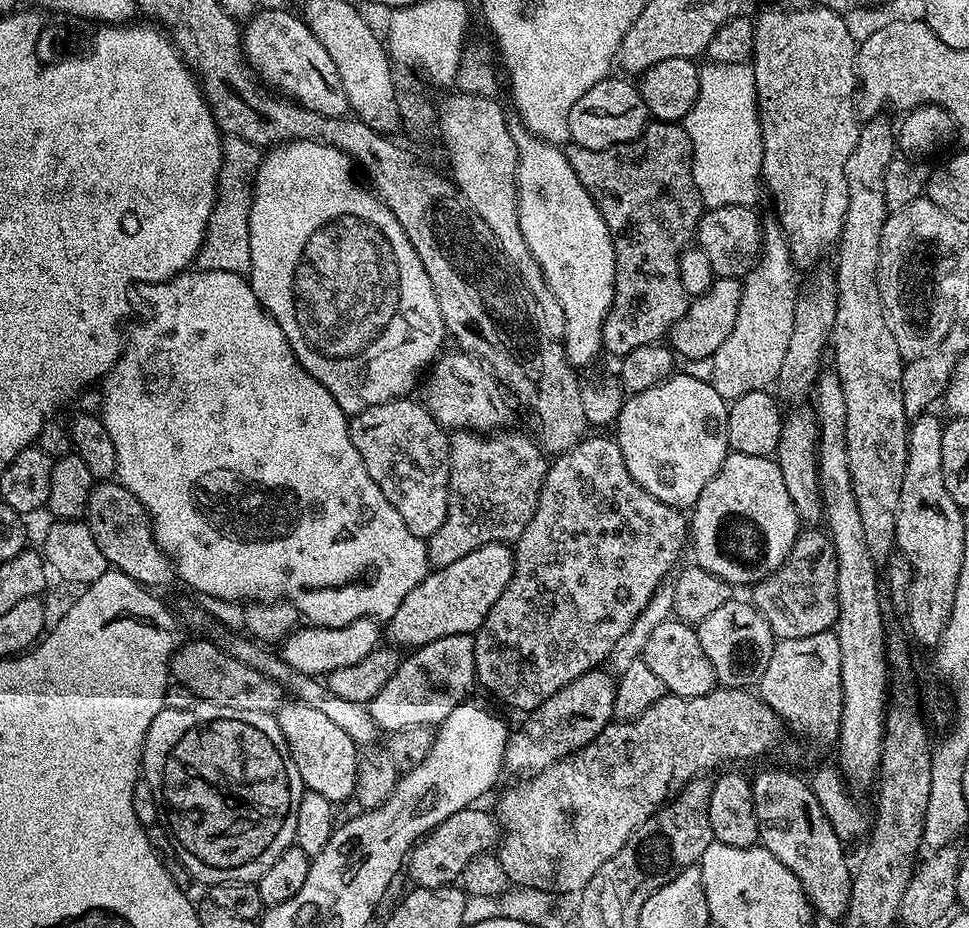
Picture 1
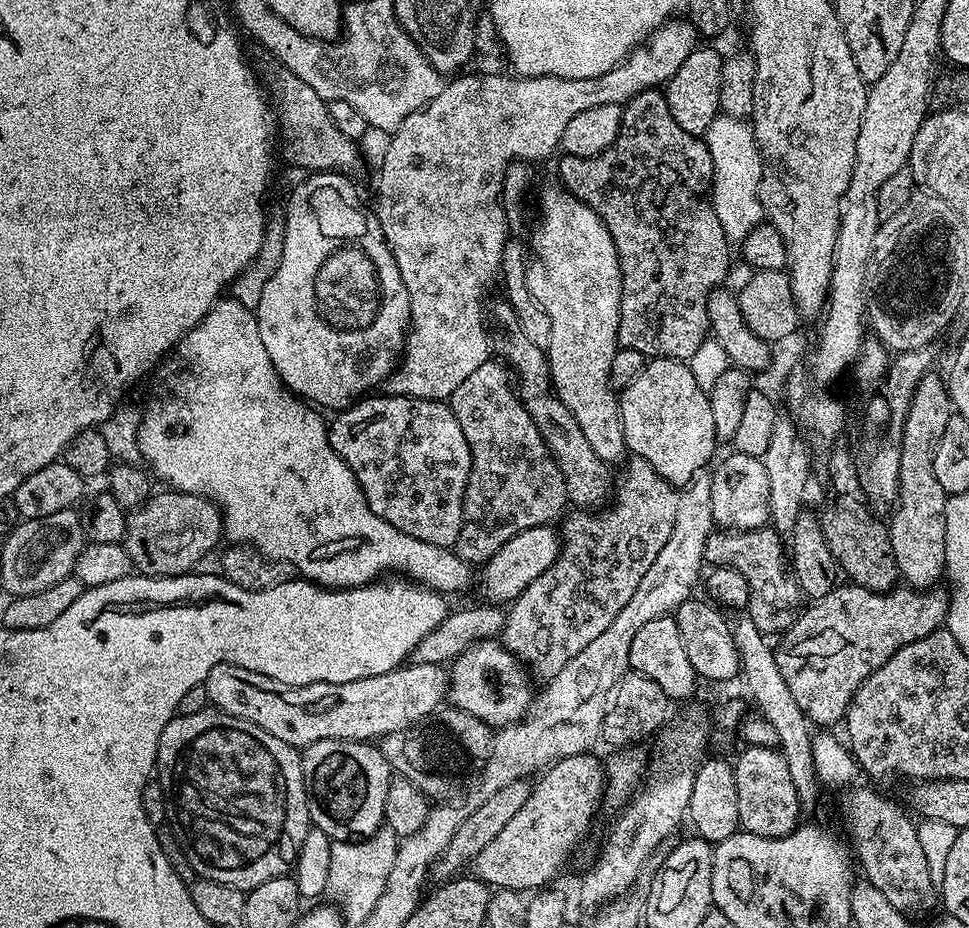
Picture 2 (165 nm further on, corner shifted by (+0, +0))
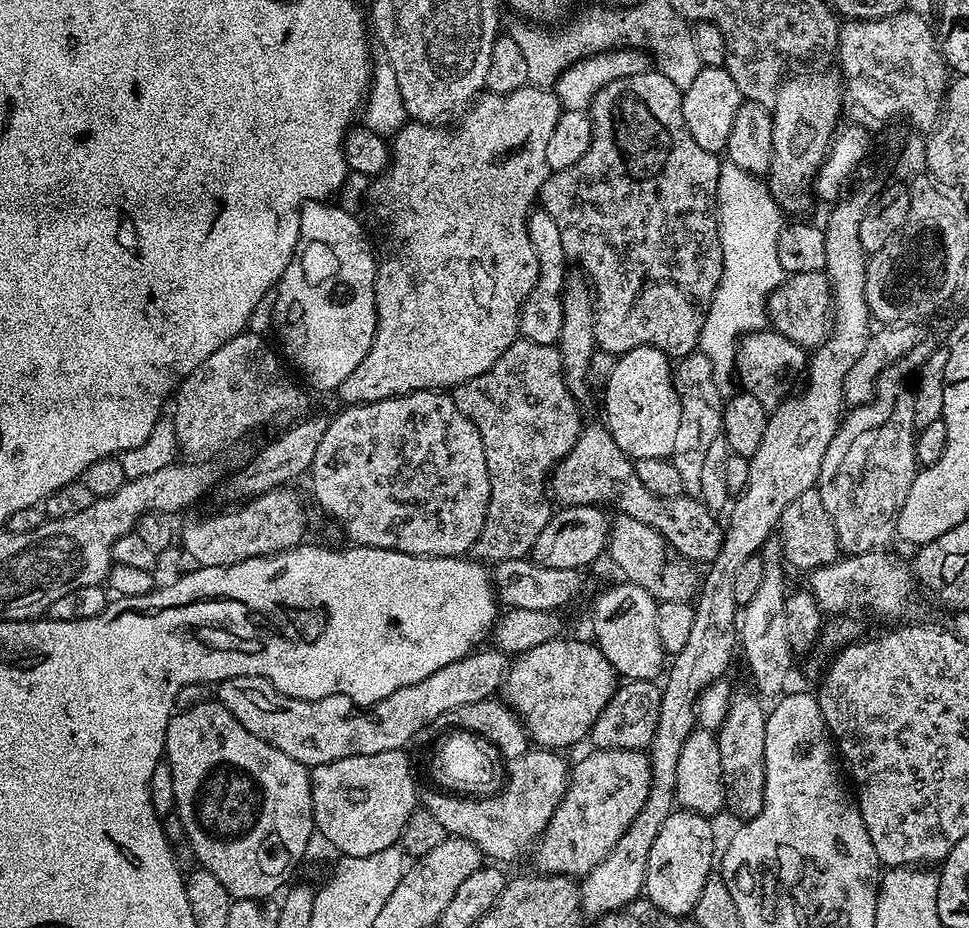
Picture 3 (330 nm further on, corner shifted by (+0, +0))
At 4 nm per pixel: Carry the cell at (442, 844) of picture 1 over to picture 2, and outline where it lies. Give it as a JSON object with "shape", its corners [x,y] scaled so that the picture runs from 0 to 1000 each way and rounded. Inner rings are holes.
{"shape":[[[602,810],[588,817],[579,817],[554,839],[557,842],[549,845],[549,855],[547,860],[543,860],[543,869],[539,869],[539,873],[535,873],[535,877],[530,877],[522,890],[518,890],[514,903],[510,903],[510,907],[506,907],[506,912],[497,915],[487,928],[485,935],[491,947],[509,958],[525,957],[538,963],[560,958],[571,952],[569,948],[581,938],[590,917],[606,903],[611,883],[619,871],[619,858],[621,862],[625,853],[624,824],[622,828],[618,817],[611,814],[615,813]]]}

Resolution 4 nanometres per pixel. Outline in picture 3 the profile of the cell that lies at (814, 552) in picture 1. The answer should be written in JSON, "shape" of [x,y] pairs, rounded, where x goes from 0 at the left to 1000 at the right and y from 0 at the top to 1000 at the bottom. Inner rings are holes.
{"shape":[[[600,460],[596,476],[592,476],[592,481],[588,485],[588,489],[581,491],[573,504],[568,510],[568,534],[575,544],[585,545],[588,543],[613,543],[621,545],[634,543],[639,553],[654,558],[658,563],[667,563],[667,567],[671,567],[679,575],[683,575],[683,580],[702,599],[711,606],[717,606],[719,609],[727,610],[735,605],[743,595],[743,589],[747,584],[748,566],[741,561],[740,553],[727,544],[725,539],[712,533],[704,534],[680,534],[671,528],[667,528],[667,524],[663,524],[663,515],[658,508],[657,501],[651,491],[646,490],[638,481],[638,476],[634,476],[634,472],[627,466],[626,460],[619,461]]]}

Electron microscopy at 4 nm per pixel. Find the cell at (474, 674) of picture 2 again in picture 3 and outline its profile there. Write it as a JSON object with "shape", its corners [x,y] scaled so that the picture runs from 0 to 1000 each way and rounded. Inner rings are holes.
{"shape":[[[582,689],[559,692],[559,696],[551,696],[551,700],[536,704],[525,714],[520,736],[514,745],[519,758],[536,772],[546,798],[554,806],[583,808],[582,806],[596,801],[598,797],[606,798],[613,778],[617,778],[617,769],[621,769],[625,756],[630,756],[638,740],[635,722],[630,718],[630,713],[625,713],[621,700],[615,697],[614,693]]]}

